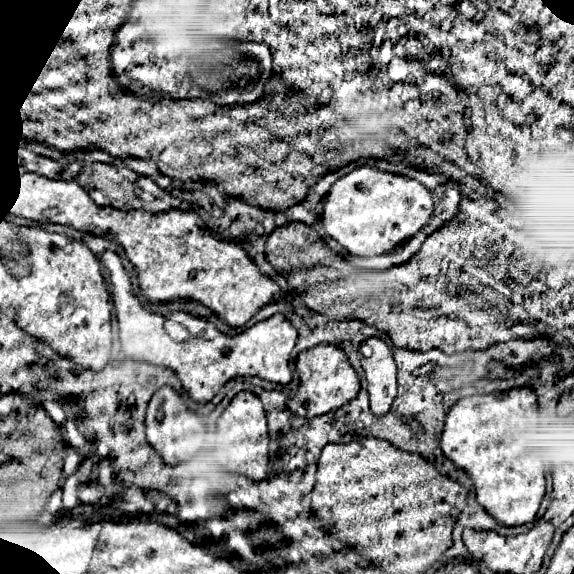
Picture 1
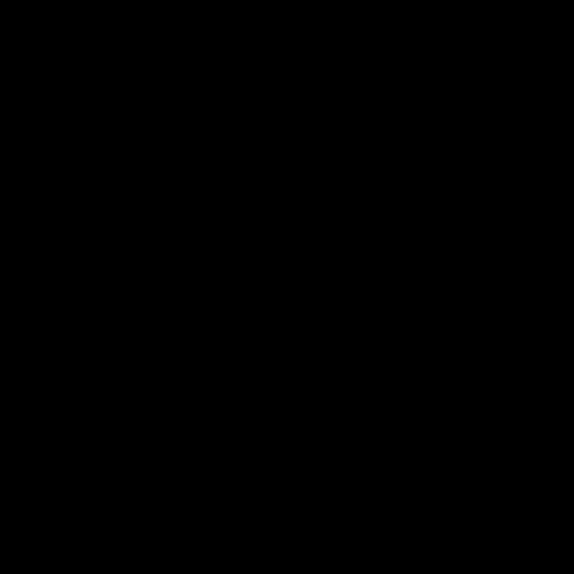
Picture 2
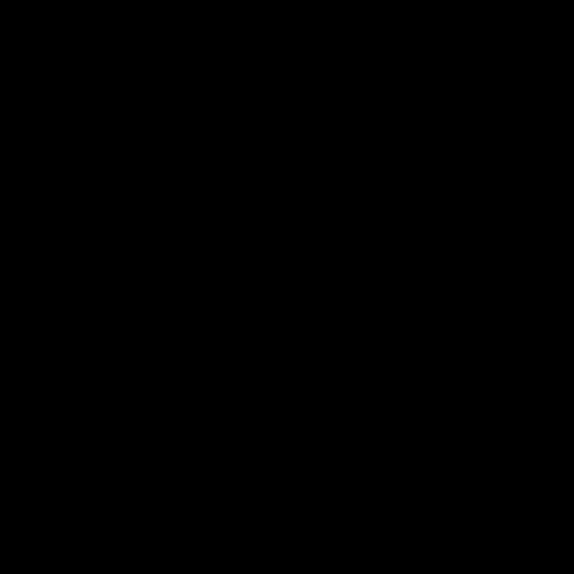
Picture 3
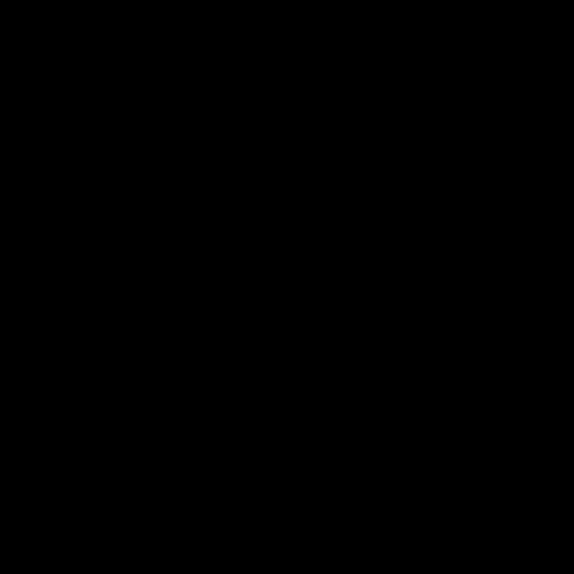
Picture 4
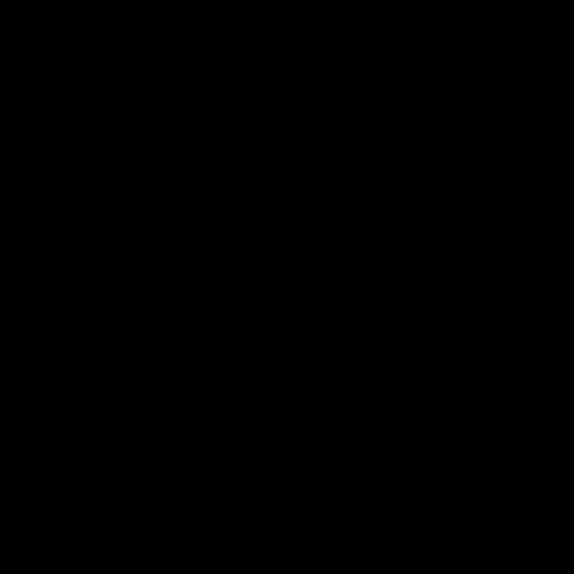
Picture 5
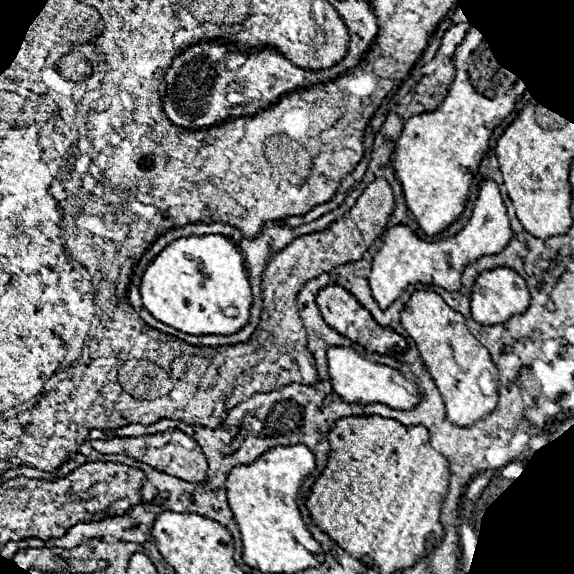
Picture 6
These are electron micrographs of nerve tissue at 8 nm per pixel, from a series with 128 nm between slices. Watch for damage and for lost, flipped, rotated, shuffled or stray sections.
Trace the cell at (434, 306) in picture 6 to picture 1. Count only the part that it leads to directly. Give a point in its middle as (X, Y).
(242, 447)

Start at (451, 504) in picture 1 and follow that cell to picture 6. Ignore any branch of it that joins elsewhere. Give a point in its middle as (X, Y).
(380, 494)

